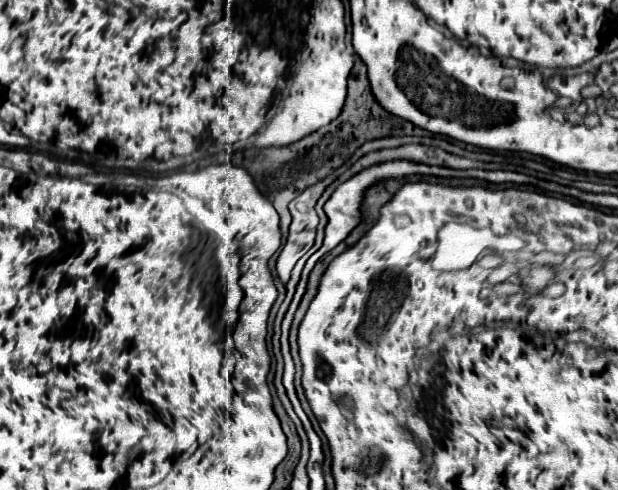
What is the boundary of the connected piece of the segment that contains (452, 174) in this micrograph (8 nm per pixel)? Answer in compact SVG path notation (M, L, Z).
M376 164L376 166L370 166L366 170L362 170L360 174L352 176L350 180L346 180L344 184L340 184L334 194L330 196L330 200L324 204L324 212L328 216L328 226L326 226L326 236L324 236L324 244L322 248L308 258L306 262L306 270L304 272L310 272L310 268L318 262L318 258L322 258L324 254L328 254L332 248L336 248L358 224L360 224L360 206L362 206L362 200L364 200L364 192L374 186L376 182L380 180L402 180L406 176L412 176L412 174L420 174L420 176L438 176L438 178L476 178L476 180L484 180L484 182L492 182L492 184L532 184L536 188L542 188L546 192L558 192L558 194L568 194L566 190L562 190L562 186L556 186L556 184L550 184L550 182L542 182L542 180L536 180L536 178L530 178L530 176L524 176L524 174L516 174L516 172L486 172L486 170L450 170L450 168L436 168L436 166L424 166L424 164Z

